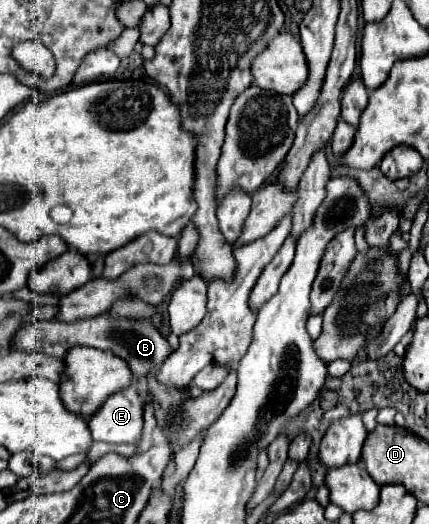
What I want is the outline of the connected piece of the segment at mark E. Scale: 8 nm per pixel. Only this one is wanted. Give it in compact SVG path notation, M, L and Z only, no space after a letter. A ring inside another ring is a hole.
M126 388L110 394L104 404L88 418L90 432L94 440L130 444L136 442L142 434L142 398L134 388Z

